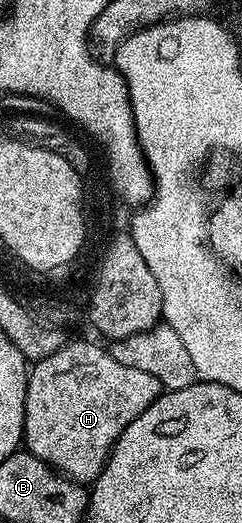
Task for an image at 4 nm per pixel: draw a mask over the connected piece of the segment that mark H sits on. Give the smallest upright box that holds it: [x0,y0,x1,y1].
[23,340,161,485]

